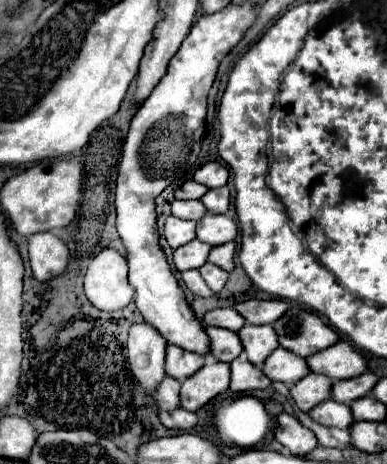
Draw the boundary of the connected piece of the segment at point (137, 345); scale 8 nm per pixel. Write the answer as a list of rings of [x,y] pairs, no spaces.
[[[143,322],[129,328],[129,366],[149,396],[165,378],[165,346],[167,342],[153,326]]]

